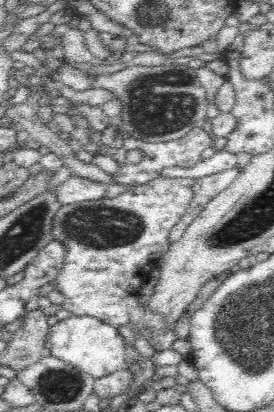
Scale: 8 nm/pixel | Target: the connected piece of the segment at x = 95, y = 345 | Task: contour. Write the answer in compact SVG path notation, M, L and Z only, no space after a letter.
M70 316L66 320L59 321L50 328L46 336L45 348L50 350L52 356L71 364L71 368L89 374L94 380L126 367L124 361L126 347L123 337L115 327L96 318Z

